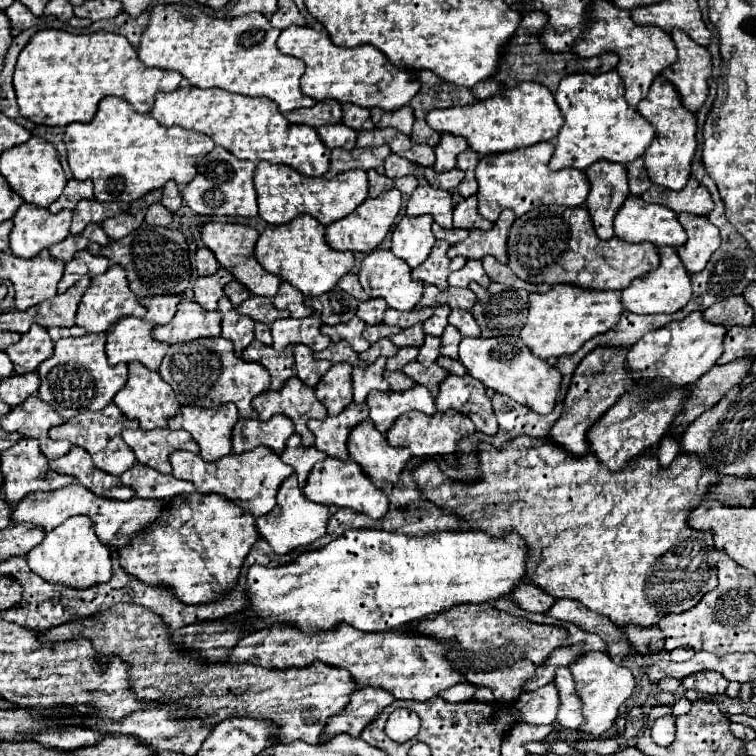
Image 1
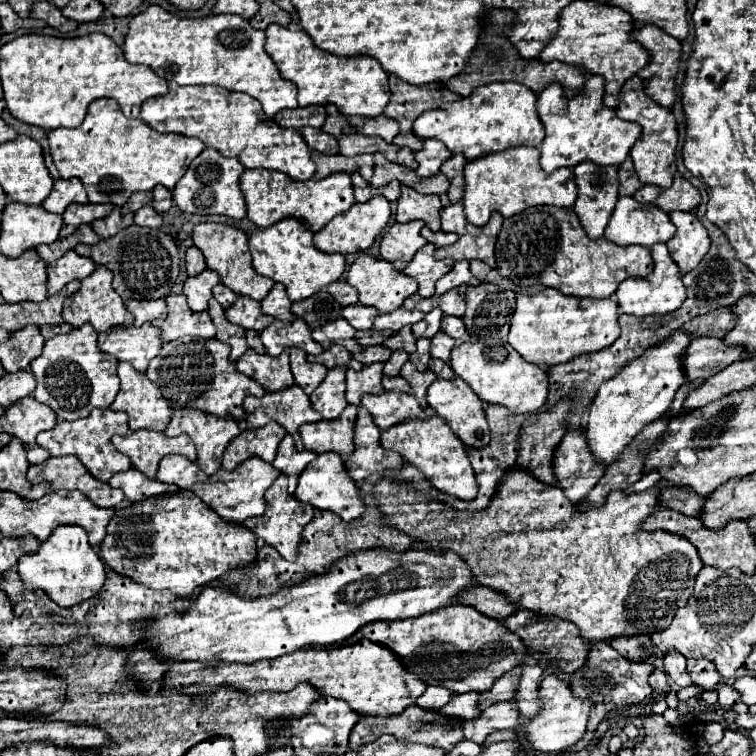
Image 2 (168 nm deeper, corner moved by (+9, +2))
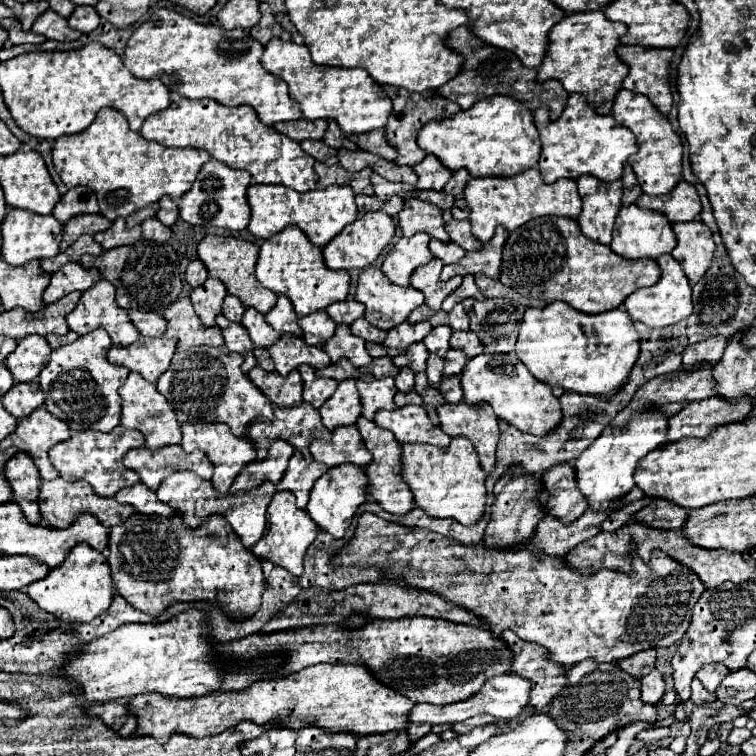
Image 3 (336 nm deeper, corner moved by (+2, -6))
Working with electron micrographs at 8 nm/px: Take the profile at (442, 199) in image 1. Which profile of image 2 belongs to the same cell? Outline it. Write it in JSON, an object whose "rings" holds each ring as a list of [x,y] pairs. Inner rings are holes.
{"rings":[[[402,185],[402,195],[398,199],[396,219],[400,223],[422,219],[432,231],[438,231],[440,229],[440,209],[442,209],[440,197],[422,195],[422,193]]]}

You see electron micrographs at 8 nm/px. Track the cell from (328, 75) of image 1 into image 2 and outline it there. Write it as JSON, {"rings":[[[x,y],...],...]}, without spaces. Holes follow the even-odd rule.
{"rings":[[[270,25],[266,29],[266,53],[278,65],[280,75],[298,87],[300,107],[334,103],[344,115],[378,117],[390,101],[388,73],[368,55],[334,57],[318,49],[306,31],[292,31],[282,25]]]}

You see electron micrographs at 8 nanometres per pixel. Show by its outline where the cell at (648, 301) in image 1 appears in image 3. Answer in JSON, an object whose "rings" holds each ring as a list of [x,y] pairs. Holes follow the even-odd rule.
{"rings":[[[661,255],[657,259],[659,267],[661,267],[661,279],[645,289],[639,289],[635,293],[631,293],[623,307],[627,309],[627,313],[631,315],[633,321],[641,321],[649,327],[667,327],[673,323],[679,323],[681,319],[689,317],[693,311],[693,303],[691,303],[691,285],[687,275],[683,273],[681,265],[671,257],[671,255]]]}

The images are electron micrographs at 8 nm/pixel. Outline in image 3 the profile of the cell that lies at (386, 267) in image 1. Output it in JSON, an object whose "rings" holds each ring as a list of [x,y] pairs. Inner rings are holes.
{"rings":[[[367,267],[361,271],[359,275],[359,281],[357,281],[357,291],[355,291],[355,301],[363,303],[365,305],[365,319],[383,329],[383,331],[389,331],[397,325],[401,325],[403,321],[407,321],[407,317],[411,315],[413,309],[417,309],[419,305],[423,305],[423,295],[421,291],[413,289],[411,285],[409,287],[399,287],[399,285],[393,285],[383,273],[381,269],[377,267]]]}

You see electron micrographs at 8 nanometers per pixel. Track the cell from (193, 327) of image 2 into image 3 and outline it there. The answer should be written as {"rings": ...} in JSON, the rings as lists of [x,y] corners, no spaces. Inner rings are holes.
{"rings":[[[183,297],[171,303],[163,317],[167,319],[167,337],[177,337],[177,349],[191,349],[195,345],[209,345],[219,347],[223,345],[223,335],[219,327],[205,327],[197,317],[191,299]]]}

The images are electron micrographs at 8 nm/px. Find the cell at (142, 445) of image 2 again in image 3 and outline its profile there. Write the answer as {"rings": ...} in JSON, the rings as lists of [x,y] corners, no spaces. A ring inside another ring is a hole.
{"rings":[[[167,445],[157,451],[147,447],[131,449],[123,457],[123,465],[131,471],[137,471],[141,483],[145,483],[151,491],[157,491],[161,481],[173,471],[193,471],[207,481],[213,477],[213,465],[209,463],[207,455],[201,451],[189,455],[181,445]]]}

